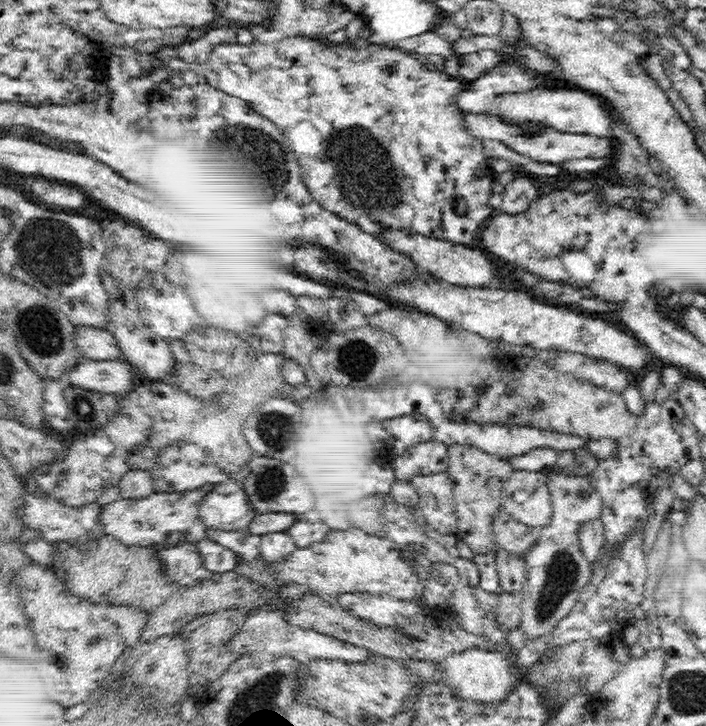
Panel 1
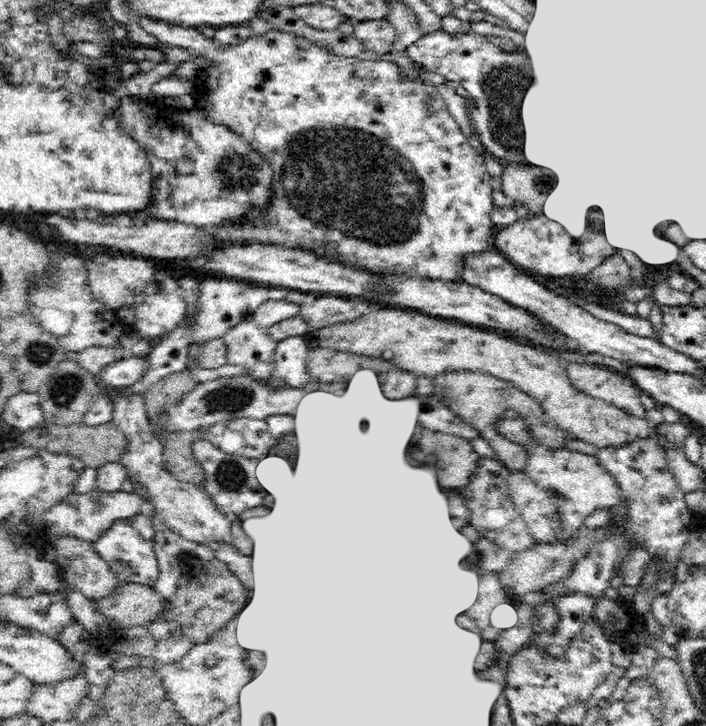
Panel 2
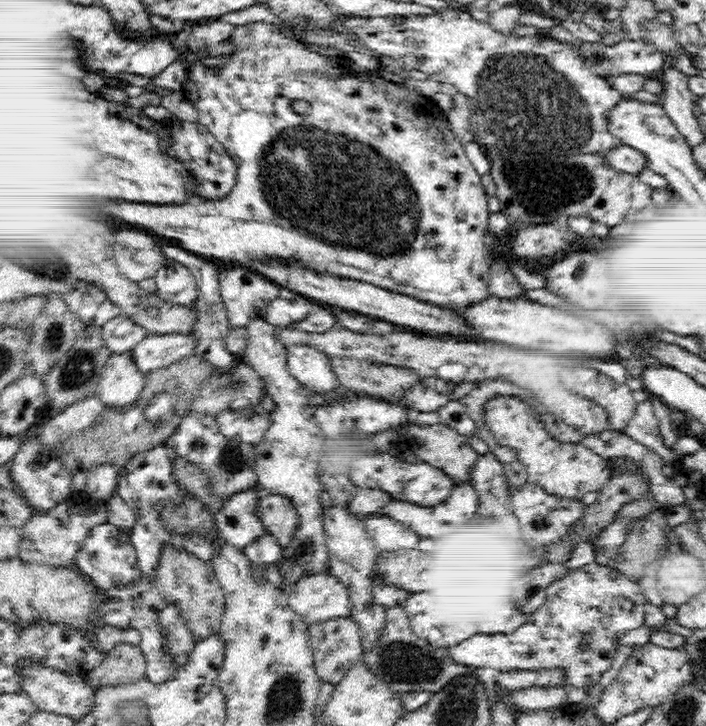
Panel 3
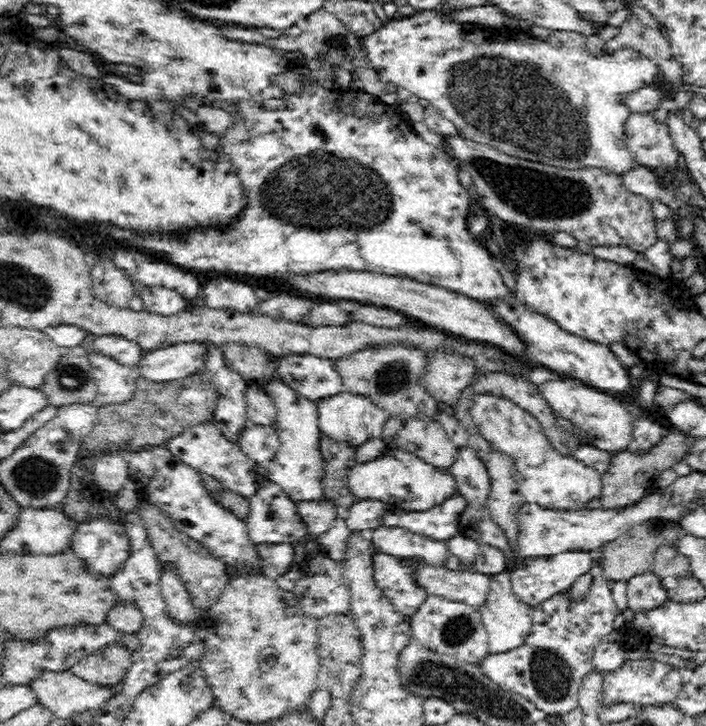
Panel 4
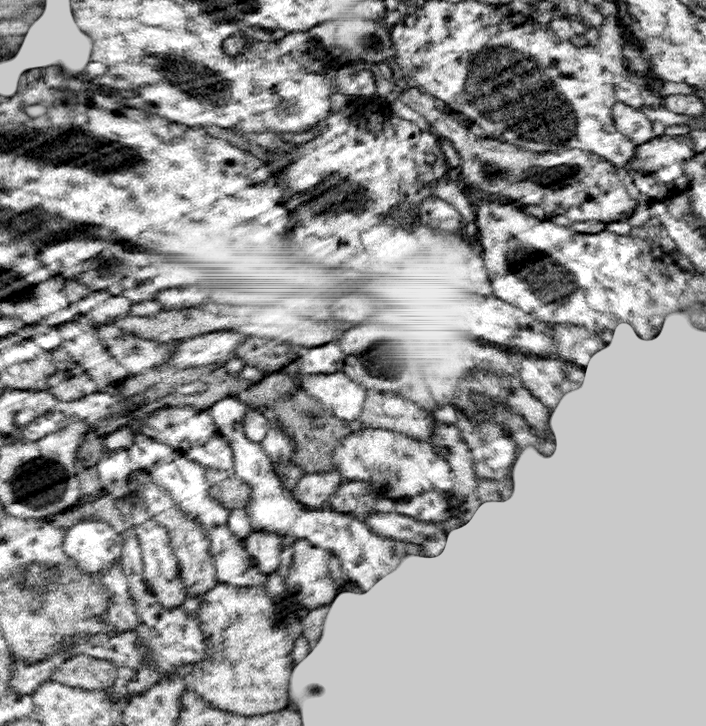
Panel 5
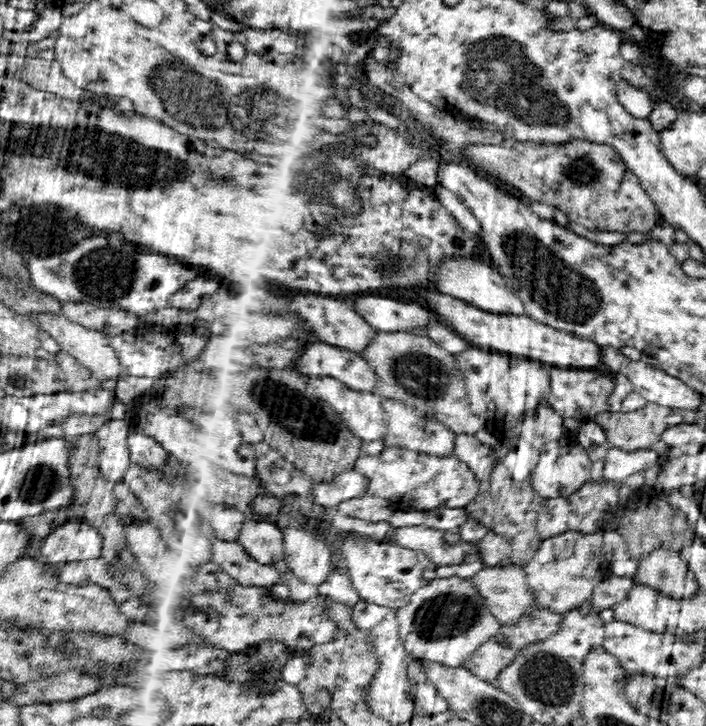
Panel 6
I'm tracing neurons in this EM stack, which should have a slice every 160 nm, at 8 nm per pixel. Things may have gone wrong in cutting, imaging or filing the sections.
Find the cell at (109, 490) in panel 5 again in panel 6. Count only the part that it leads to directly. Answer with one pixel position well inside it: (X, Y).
(114, 458)

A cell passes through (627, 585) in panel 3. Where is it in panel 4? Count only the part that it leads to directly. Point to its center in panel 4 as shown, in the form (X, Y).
(551, 667)

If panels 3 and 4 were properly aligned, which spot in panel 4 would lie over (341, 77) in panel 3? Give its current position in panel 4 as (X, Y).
(353, 94)

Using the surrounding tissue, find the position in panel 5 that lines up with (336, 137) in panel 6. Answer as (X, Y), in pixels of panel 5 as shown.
(347, 143)

